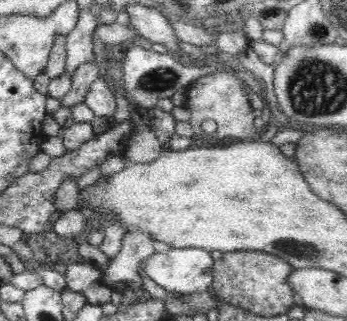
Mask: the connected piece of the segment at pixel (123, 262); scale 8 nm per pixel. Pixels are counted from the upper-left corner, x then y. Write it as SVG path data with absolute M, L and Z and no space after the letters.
M134 229L128 231L122 241L122 249L118 255L110 259L104 267L103 279L108 285L119 285L127 282L138 286L143 285L140 263L150 255L162 250L160 242L156 241L146 230Z

